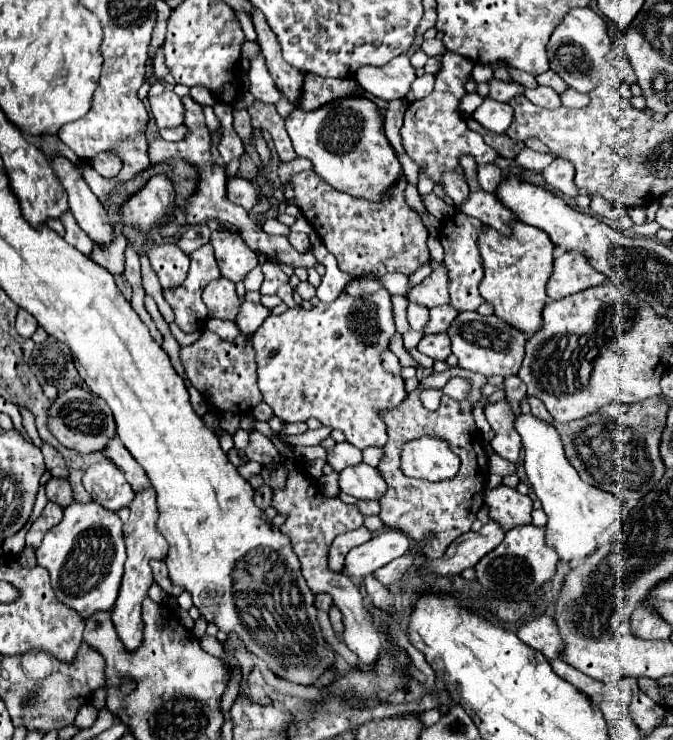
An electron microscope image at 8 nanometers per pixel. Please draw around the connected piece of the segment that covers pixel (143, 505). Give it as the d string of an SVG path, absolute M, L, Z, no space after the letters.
M153 487L141 489L135 493L135 499L131 503L131 515L129 521L123 525L123 535L125 535L125 545L127 545L127 561L125 561L125 575L119 591L119 599L113 607L113 623L117 629L119 639L125 643L129 651L137 649L141 645L141 635L143 635L143 619L141 619L141 601L147 595L149 585L153 583L153 571L149 561L151 559L165 559L167 555L167 541L165 537L155 529L157 521L157 507L155 507L155 495Z

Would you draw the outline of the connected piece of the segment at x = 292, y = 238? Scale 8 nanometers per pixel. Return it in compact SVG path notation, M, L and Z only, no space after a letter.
M289 233L289 243L293 243L293 247L297 251L309 251L311 249L309 235L305 235L305 233Z

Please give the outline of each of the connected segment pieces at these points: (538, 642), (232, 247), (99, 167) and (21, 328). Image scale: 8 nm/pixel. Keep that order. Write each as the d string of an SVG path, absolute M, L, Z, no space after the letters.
M539 615L531 621L527 621L525 625L519 627L517 631L519 639L523 639L529 647L543 651L543 655L551 661L551 659L561 659L561 651L565 647L563 637L559 635L557 623L553 619L553 615Z
M215 229L211 233L211 245L221 269L221 275L231 281L243 281L245 275L257 265L257 255L247 247L247 243L233 231Z
M99 153L91 159L91 165L95 167L95 171L107 179L115 177L119 171L121 171L121 159L115 155L115 153Z
M19 309L17 313L17 333L21 337L31 337L37 329L37 321L33 319L33 315L29 315L25 309Z

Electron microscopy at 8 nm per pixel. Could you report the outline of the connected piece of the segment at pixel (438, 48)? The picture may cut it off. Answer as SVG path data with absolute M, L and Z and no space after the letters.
M437 37L423 41L421 49L423 49L427 55L431 55L431 57L435 57L435 55L439 55L439 53L443 53L443 51L445 51L445 47L443 47L441 39L438 39Z

